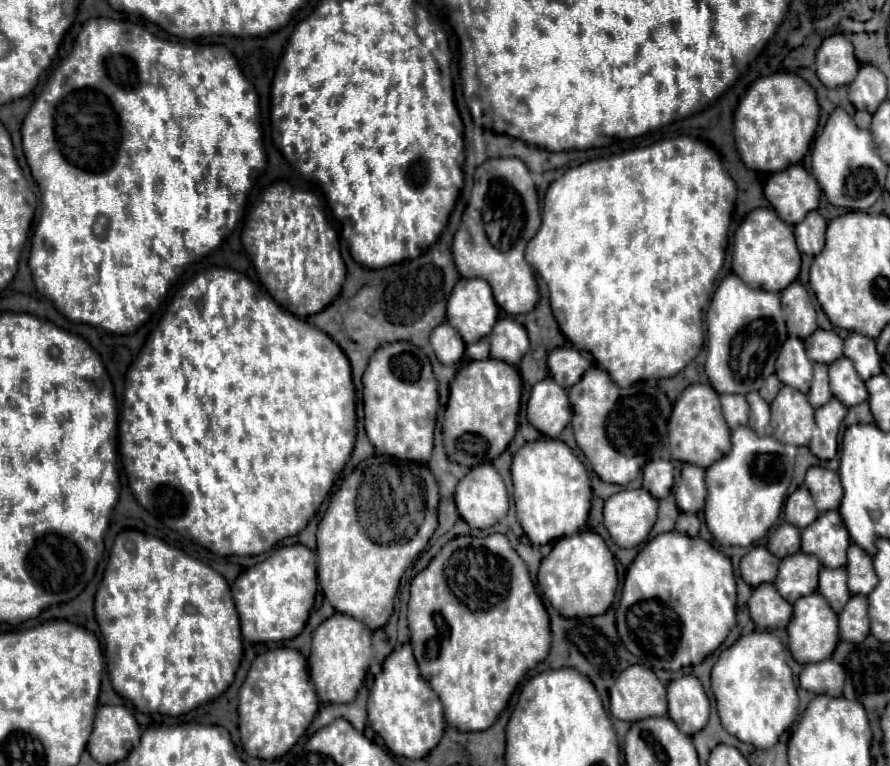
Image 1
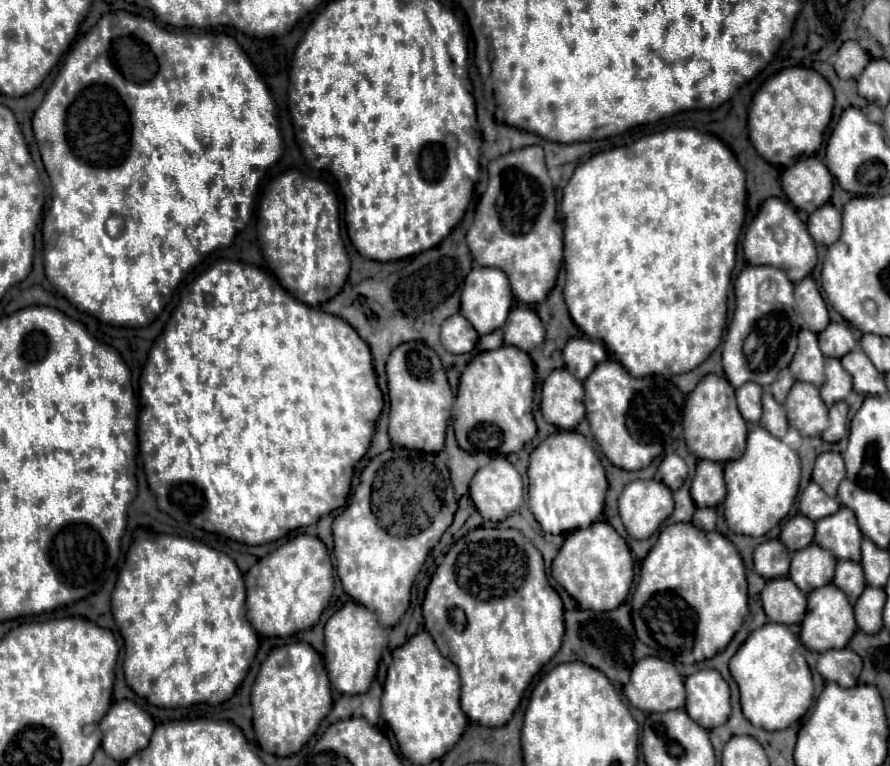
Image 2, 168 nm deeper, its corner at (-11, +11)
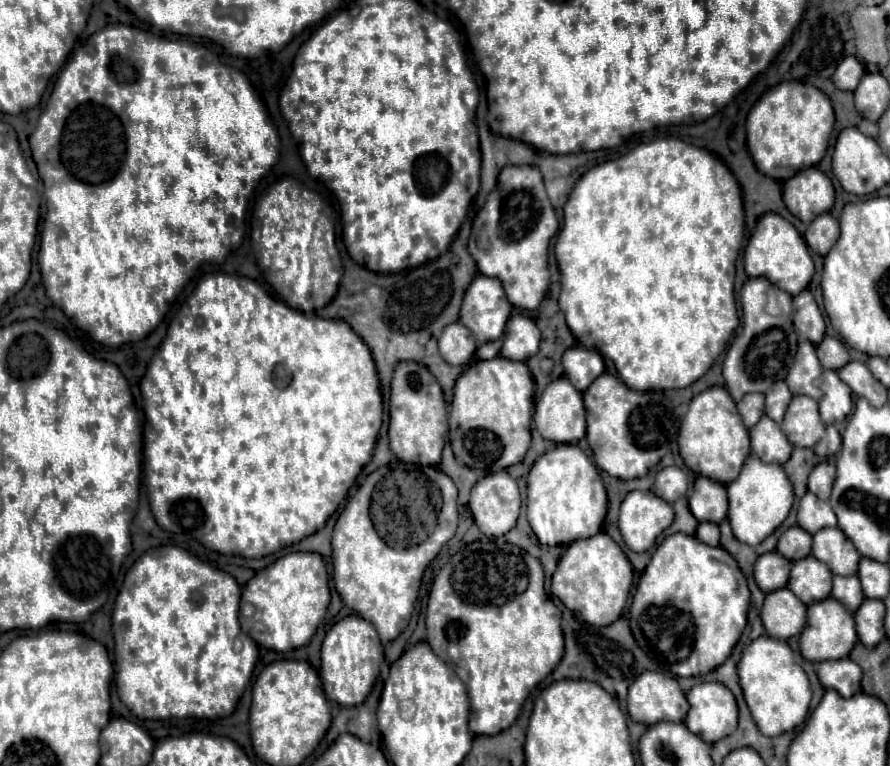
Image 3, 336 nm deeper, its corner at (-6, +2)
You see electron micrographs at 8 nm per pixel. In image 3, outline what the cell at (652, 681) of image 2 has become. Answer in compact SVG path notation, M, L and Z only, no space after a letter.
M656 671L642 673L628 689L628 715L636 723L656 725L660 721L684 721L688 701L674 677Z

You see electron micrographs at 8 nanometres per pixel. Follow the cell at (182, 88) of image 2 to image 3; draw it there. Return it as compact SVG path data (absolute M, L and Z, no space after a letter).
M120 23L120 26L118 26L118 25L117 25L117 26L109 26L109 27L106 27L106 28L104 28L104 29L103 29L103 30L101 30L101 31L100 31L100 33L94 33L94 35L92 35L92 37L90 37L90 39L88 39L88 41L86 41L86 43L84 43L84 45L82 45L82 47L78 47L78 49L76 49L76 51L74 51L74 53L72 53L72 55L70 55L70 59L68 59L68 63L66 63L66 65L64 65L64 67L62 67L62 71L60 71L60 73L58 73L58 79L56 79L56 83L54 83L54 91L52 91L52 95L50 95L50 101L48 101L48 105L46 105L46 109L44 109L44 111L42 111L42 115L40 115L40 119L38 119L38 125L36 125L36 129L34 129L34 133L32 133L32 135L30 135L30 149L32 149L32 157L34 157L34 161L36 161L36 167L38 167L38 173L40 173L40 177L42 177L42 181L44 181L44 197L46 197L46 207L48 207L48 213L46 213L46 219L44 219L44 231L42 231L42 239L40 239L40 253L38 253L38 265L40 265L40 273L42 273L42 281L44 281L44 287L46 287L46 295L48 295L48 297L50 297L50 299L52 299L52 301L54 301L54 303L56 303L56 305L58 305L58 307L60 307L60 309L62 309L62 311L64 311L64 313L66 313L66 315L68 315L68 317L70 317L70 319L72 319L72 321L74 321L74 323L76 323L76 325L78 325L78 327L80 327L80 329L82 329L82 331L86 331L86 333L88 333L88 335L90 335L90 337L92 337L92 339L94 339L94 341L98 341L98 343L102 343L102 345L106 345L106 347L120 347L120 345L124 345L124 343L136 343L136 341L142 341L142 339L144 339L144 337L146 337L146 335L148 335L148 333L152 333L152 331L154 331L154 329L156 329L156 327L158 327L158 323L160 323L160 321L162 321L162 319L164 319L164 315L166 315L166 313L168 313L168 309L170 309L170 305L172 305L172 301L174 301L174 299L178 299L178 298L179 298L179 294L180 294L180 293L181 293L181 292L182 292L182 291L183 291L183 289L184 289L184 288L185 288L185 287L186 287L186 285L187 285L187 284L188 284L188 283L189 283L189 282L190 282L190 281L191 281L191 279L192 279L192 278L193 278L193 277L194 277L194 276L197 276L197 275L199 275L199 274L200 274L200 273L194 273L194 272L195 272L195 271L196 271L196 270L197 270L197 269L198 269L198 268L201 268L201 265L202 265L202 263L204 263L204 262L205 262L205 263L206 263L206 262L208 262L208 263L210 263L210 264L211 264L211 263L220 263L220 264L221 264L221 263L223 263L223 262L224 262L224 259L226 259L226 255L228 255L228 254L229 254L229 253L230 253L230 252L231 252L231 251L232 251L232 249L233 249L233 250L234 250L234 249L235 249L235 248L238 248L238 247L239 247L239 246L240 246L240 244L241 244L241 243L242 243L242 240L243 240L243 237L244 237L244 232L243 232L243 229L242 229L242 228L241 228L241 226L240 226L240 225L236 225L236 224L235 224L235 222L236 222L236 221L237 221L237 220L238 220L238 221L239 221L239 222L243 222L243 221L244 221L244 219L245 219L245 216L246 216L246 209L247 209L247 207L248 207L248 201L247 201L247 198L248 198L248 193L247 193L247 191L250 191L250 189L251 189L251 190L253 190L253 189L254 189L254 185L252 185L252 184L262 184L262 183L263 183L263 182L264 182L264 183L265 183L265 184L266 184L266 186L267 186L267 187L268 187L268 186L270 186L270 185L271 185L271 183L273 183L273 184L274 184L274 183L275 183L275 182L271 182L271 181L270 181L270 179L268 179L268 178L267 178L267 176L268 176L268 175L270 175L270 174L273 174L273 173L272 173L272 172L273 172L273 171L272 171L272 170L271 170L271 169L272 169L272 168L273 168L273 167L274 167L274 165L275 165L275 164L276 164L276 163L277 163L277 161L278 161L278 158L279 158L279 150L278 150L278 147L280 147L280 139L278 139L278 133L276 133L276 129L275 129L275 127L274 127L274 125L272 125L272 121L270 121L270 117L268 117L268 113L266 113L266 109L264 109L264 103L262 103L262 101L260 101L260 97L258 97L258 95L256 95L256 91L254 91L254 89L252 89L252 85L250 85L250 81L248 81L248 79L246 79L246 77L244 77L244 75L242 75L242 73L240 73L240 71L238 71L238 69L234 69L234 67L228 67L228 65L222 65L222 63L220 63L220 61L218 61L218 57L216 57L216 54L215 54L215 53L214 53L214 52L212 52L212 51L211 51L211 50L209 50L209 49L207 49L207 48L205 48L205 47L198 47L198 45L195 45L195 44L193 44L193 43L191 43L191 42L190 42L190 41L186 41L186 39L167 39L167 38L162 38L162 37L158 37L158 36L156 36L156 35L152 35L152 33L149 33L149 32L146 32L146 31L143 31L143 30L140 30L140 29L138 29L138 28L135 28L135 27L132 27L132 26L129 26L129 25L125 25L125 24L122 24L122 23Z

